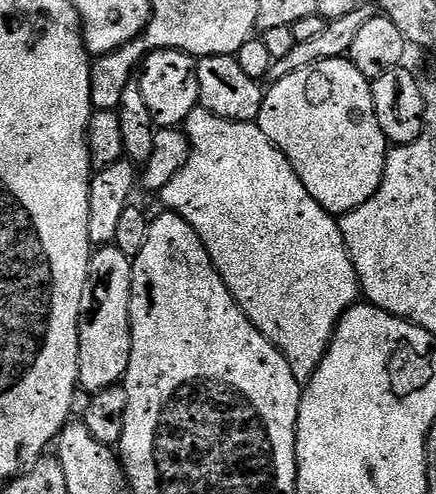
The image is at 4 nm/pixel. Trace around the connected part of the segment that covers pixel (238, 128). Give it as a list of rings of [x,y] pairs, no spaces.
[[[200,106],[194,108],[189,114],[185,131],[187,141],[191,144],[189,158],[177,174],[177,178],[173,178],[173,182],[169,182],[169,186],[165,186],[158,192],[158,199],[163,199],[162,207],[164,209],[175,212],[181,218],[185,218],[185,222],[189,222],[189,226],[193,226],[193,230],[201,238],[213,266],[221,274],[225,286],[233,294],[241,311],[247,315],[249,322],[253,322],[255,329],[286,358],[289,362],[289,370],[293,370],[293,378],[306,382],[310,380],[321,360],[325,358],[327,347],[331,345],[335,328],[339,325],[343,313],[348,312],[352,304],[356,303],[361,296],[359,279],[355,273],[353,262],[349,258],[345,238],[341,238],[338,219],[330,212],[325,211],[315,201],[313,194],[309,194],[309,190],[305,190],[305,186],[301,182],[301,178],[297,178],[289,158],[285,158],[285,154],[281,154],[281,150],[277,150],[277,146],[273,146],[273,142],[269,142],[269,138],[265,138],[258,123],[242,124],[236,120],[223,120],[220,116],[214,116],[209,110]]]

